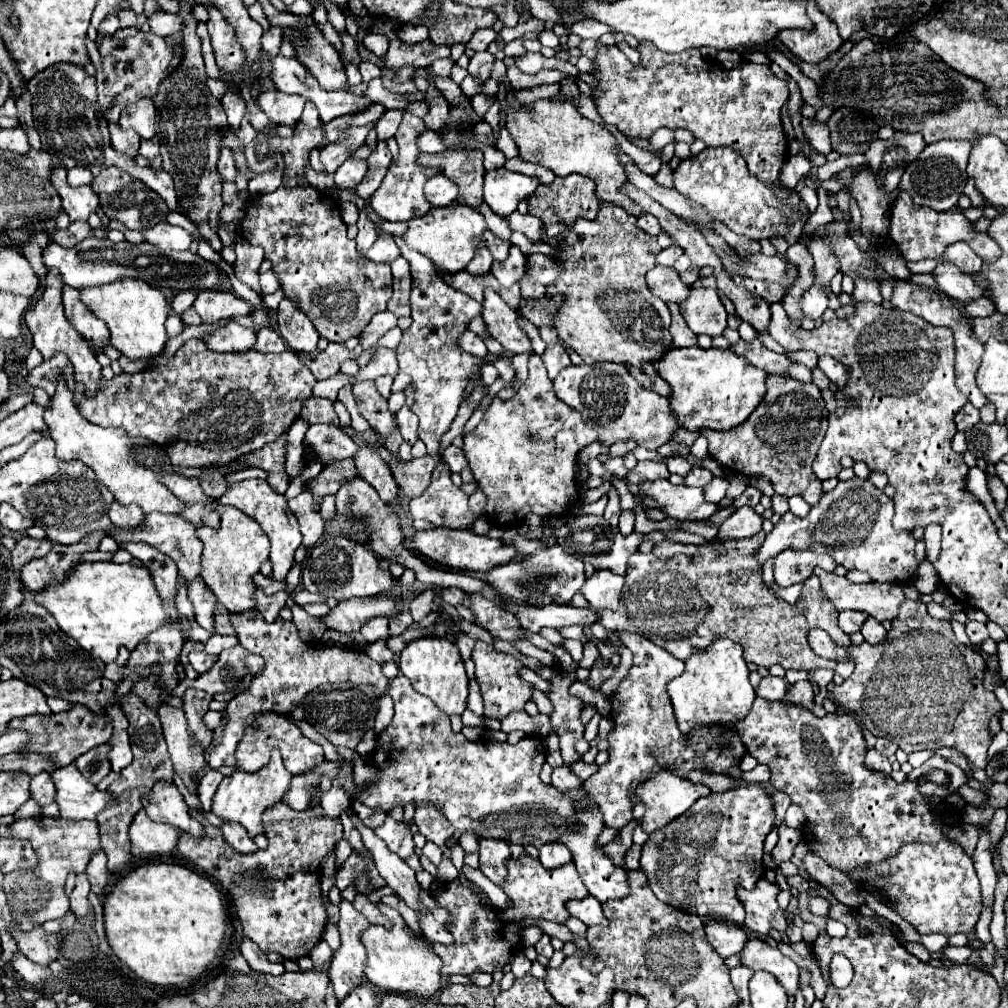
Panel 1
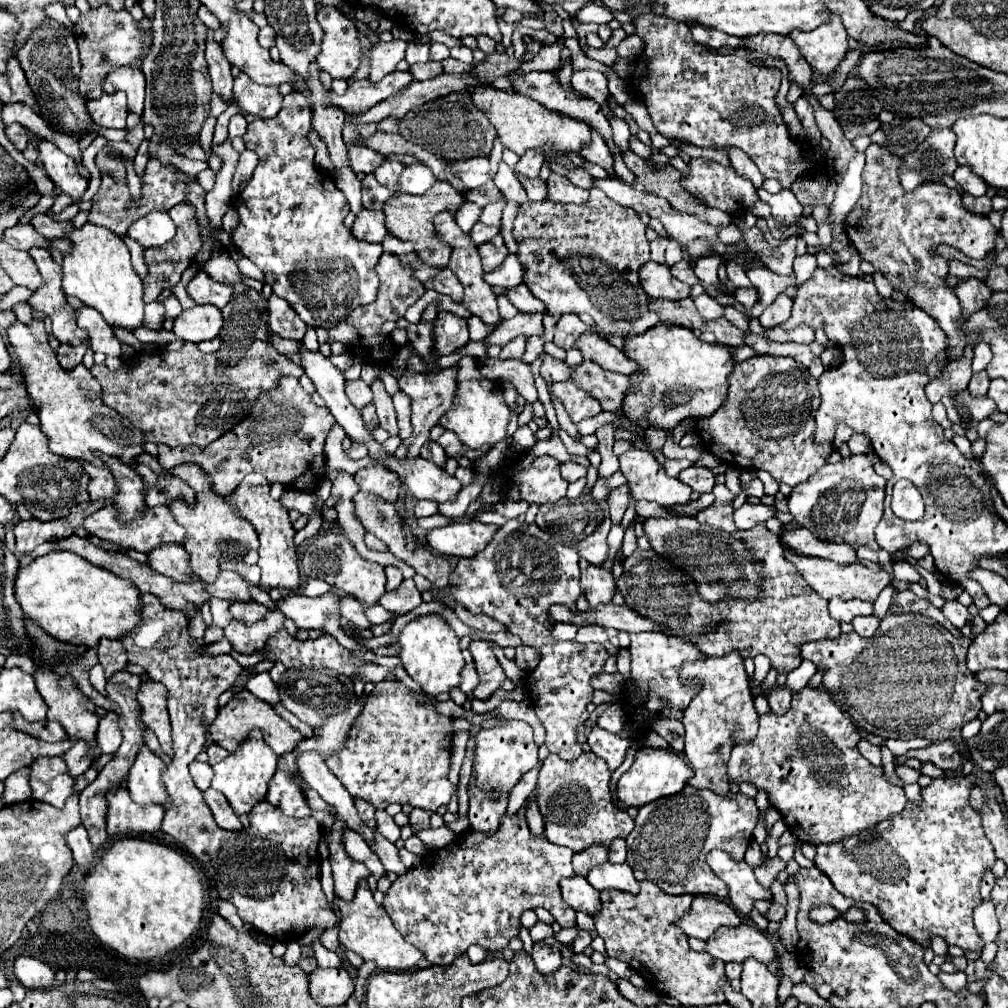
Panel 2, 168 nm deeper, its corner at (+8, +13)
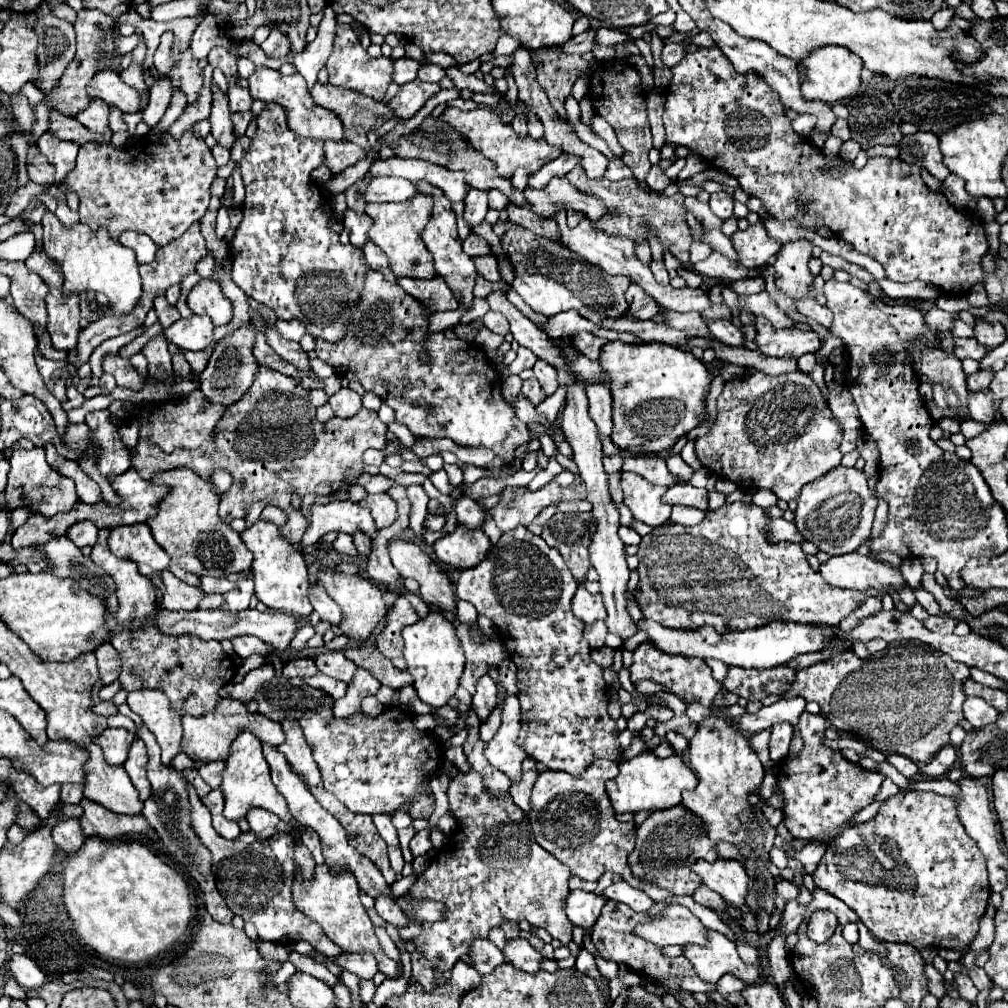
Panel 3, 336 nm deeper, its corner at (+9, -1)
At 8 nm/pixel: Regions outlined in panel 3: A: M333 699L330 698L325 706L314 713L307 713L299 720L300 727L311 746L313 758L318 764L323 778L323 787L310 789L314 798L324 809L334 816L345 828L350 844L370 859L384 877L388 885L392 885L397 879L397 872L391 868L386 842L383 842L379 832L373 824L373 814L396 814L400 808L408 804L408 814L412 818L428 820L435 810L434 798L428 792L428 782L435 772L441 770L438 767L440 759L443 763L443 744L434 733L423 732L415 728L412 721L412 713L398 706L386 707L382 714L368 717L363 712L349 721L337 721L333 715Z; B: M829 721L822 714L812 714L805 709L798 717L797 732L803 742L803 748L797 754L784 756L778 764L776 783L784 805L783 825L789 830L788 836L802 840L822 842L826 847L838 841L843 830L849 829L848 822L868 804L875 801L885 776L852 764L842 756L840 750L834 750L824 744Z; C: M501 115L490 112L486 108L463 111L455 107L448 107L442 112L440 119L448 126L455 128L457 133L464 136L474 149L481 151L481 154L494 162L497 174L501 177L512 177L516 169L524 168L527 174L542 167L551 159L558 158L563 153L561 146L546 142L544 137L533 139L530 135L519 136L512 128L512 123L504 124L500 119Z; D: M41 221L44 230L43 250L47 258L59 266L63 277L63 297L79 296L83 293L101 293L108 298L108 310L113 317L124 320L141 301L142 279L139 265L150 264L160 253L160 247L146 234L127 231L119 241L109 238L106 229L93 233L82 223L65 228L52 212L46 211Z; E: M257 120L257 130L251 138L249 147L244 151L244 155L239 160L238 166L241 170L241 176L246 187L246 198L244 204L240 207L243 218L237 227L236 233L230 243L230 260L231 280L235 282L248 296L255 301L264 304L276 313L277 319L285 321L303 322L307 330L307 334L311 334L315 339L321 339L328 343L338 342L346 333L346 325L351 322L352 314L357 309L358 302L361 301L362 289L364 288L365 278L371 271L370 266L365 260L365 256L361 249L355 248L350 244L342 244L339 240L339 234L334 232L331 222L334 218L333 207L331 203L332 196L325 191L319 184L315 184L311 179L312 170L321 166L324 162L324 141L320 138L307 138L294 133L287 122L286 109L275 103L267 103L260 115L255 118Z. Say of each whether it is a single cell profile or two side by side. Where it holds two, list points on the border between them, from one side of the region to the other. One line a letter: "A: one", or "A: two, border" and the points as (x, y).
A: two, border (323, 786), (351, 811), (371, 815)
B: one
C: one
D: two, border (119, 241), (134, 253), (135, 259), (139, 264)
E: one

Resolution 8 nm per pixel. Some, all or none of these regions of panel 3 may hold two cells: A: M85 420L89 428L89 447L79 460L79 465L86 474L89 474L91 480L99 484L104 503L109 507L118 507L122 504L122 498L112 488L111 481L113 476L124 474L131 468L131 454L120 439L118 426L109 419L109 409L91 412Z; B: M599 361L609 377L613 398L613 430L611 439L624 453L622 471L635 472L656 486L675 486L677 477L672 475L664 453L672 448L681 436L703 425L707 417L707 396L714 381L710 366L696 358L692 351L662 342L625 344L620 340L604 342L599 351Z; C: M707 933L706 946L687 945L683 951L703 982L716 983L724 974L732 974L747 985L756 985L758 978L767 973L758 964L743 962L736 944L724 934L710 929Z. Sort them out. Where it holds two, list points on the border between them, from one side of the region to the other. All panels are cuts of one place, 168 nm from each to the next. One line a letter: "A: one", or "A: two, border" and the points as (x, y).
A: one
B: two, border (626, 454), (645, 454), (663, 454)
C: one

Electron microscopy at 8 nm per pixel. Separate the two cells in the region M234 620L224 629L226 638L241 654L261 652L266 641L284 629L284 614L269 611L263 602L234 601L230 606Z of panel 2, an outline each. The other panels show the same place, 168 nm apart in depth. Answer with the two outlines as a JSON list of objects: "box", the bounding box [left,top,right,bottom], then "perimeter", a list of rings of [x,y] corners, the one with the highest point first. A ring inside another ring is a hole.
[{"box":[230,601,269,625],"perimeter":[[[234,601],[234,604],[230,606],[233,618],[248,625],[264,618],[267,615],[267,611],[269,610],[262,601],[259,603],[256,601]]]},{"box":[224,610,284,654],"perimeter":[[[275,610],[267,611],[267,615],[253,624],[244,624],[243,621],[234,619],[224,629],[226,638],[235,651],[241,654],[261,652],[266,641],[284,629],[284,614]]]}]

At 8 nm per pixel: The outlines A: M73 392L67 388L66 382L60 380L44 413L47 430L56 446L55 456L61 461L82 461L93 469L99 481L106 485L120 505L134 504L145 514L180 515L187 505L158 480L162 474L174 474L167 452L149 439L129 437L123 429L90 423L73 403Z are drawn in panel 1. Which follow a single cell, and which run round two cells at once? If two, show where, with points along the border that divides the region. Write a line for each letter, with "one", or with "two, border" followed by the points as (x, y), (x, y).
A: one

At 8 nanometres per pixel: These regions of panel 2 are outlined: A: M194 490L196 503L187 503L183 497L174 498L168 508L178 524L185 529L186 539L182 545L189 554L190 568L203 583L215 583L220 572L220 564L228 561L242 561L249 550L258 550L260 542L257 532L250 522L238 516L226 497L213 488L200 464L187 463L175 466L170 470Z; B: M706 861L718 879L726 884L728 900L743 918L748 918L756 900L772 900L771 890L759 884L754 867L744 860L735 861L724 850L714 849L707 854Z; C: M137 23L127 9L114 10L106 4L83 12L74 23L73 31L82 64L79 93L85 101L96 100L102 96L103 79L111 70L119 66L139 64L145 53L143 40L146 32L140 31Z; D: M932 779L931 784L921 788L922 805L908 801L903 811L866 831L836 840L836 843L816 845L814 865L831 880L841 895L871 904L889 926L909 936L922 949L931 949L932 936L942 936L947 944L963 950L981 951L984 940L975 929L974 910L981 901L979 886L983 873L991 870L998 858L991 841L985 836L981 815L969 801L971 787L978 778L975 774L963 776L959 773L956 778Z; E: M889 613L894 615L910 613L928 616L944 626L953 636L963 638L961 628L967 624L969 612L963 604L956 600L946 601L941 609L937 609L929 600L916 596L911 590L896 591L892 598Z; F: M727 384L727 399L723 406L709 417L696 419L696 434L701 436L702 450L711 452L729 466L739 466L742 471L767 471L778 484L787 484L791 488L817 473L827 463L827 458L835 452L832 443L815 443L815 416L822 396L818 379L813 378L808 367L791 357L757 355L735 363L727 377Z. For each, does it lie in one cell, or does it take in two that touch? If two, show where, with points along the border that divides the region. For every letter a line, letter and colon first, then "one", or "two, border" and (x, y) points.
A: one
B: one
C: one
D: one
E: two, border (940, 609), (940, 612), (959, 628)
F: one

